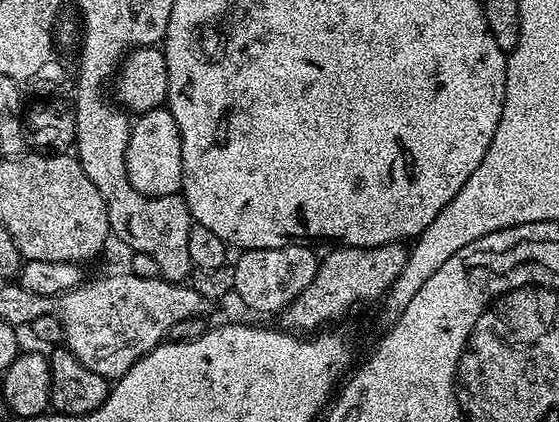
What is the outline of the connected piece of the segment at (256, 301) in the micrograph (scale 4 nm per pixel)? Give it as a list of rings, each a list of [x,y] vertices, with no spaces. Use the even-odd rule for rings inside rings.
[[[288,243],[285,247],[275,249],[242,250],[237,263],[232,264],[233,289],[232,294],[241,298],[245,307],[258,311],[261,315],[269,315],[284,311],[307,285],[311,285],[311,277],[315,277],[319,262],[318,252],[313,252],[309,245]]]

